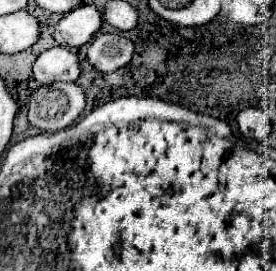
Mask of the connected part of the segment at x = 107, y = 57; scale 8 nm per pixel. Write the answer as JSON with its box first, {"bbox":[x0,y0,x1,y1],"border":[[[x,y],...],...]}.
{"bbox":[87,34,133,72],"border":[[[99,34],[87,48],[87,60],[101,72],[115,72],[129,64],[133,42],[119,34]]]}

